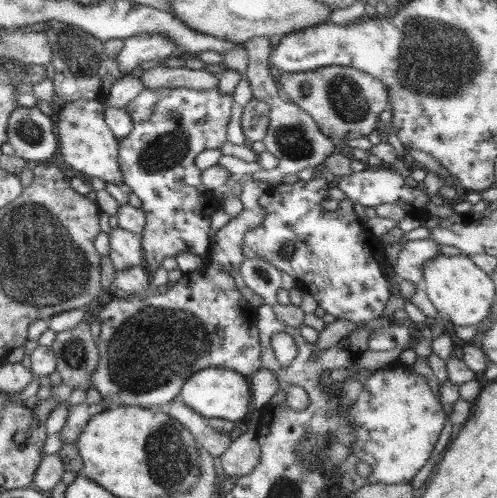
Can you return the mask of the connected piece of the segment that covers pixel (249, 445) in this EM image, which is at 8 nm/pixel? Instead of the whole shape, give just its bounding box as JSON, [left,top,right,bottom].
[219,422,260,479]

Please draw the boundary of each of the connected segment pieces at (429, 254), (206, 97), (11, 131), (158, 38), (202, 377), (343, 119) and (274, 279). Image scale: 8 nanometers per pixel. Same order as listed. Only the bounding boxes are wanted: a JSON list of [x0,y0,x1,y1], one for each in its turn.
[[393,239,440,284],[118,84,234,276],[8,106,59,164],[117,34,177,74],[179,367,253,423],[275,65,390,141],[236,257,282,306]]

